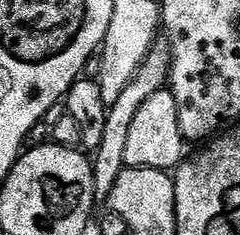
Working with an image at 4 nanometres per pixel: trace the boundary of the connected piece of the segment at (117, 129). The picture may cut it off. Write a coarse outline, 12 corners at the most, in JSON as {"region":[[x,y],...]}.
{"region":[[158,40],[109,107],[91,158],[93,192],[108,199],[125,165],[135,112],[166,89],[169,44]]}

